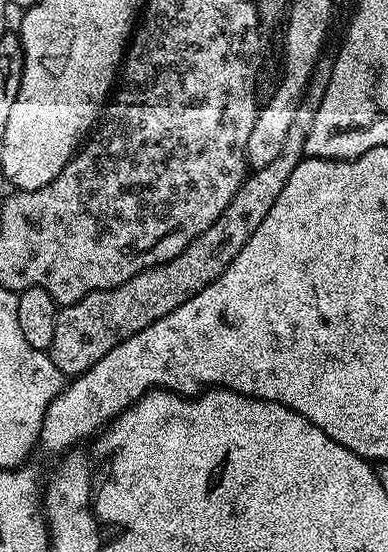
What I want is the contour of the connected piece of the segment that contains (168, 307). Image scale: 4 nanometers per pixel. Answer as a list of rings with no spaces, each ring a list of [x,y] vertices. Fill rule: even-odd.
[[[318,63],[315,75],[310,83],[309,91],[305,94],[299,110],[295,112],[295,122],[291,124],[291,130],[287,130],[287,138],[283,138],[283,150],[271,166],[263,166],[250,171],[241,184],[241,191],[231,198],[227,210],[195,242],[191,242],[183,251],[162,264],[156,264],[153,268],[143,270],[135,274],[127,282],[123,282],[114,288],[99,290],[87,294],[79,302],[64,305],[57,313],[55,322],[55,338],[51,338],[51,346],[48,354],[59,366],[59,370],[66,378],[82,376],[88,368],[95,366],[99,358],[107,354],[107,350],[115,350],[119,342],[139,334],[151,322],[171,314],[183,302],[187,302],[199,290],[211,286],[227,266],[247,246],[251,234],[259,227],[259,222],[267,218],[271,206],[275,206],[275,198],[283,186],[287,186],[287,178],[291,178],[291,170],[299,166],[299,162],[306,159],[305,143],[307,134],[311,134],[311,124],[315,122],[316,111],[319,110],[319,102],[323,102],[323,94],[327,90],[327,82],[331,78],[331,67],[328,63]]]

